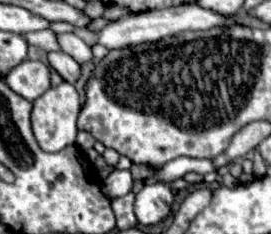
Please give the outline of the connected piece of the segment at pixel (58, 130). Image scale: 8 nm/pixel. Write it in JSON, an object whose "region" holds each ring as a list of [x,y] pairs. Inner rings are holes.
{"region":[[[67,81],[59,87],[47,89],[47,93],[33,101],[31,125],[43,151],[61,151],[75,143],[79,109],[79,93]]]}

